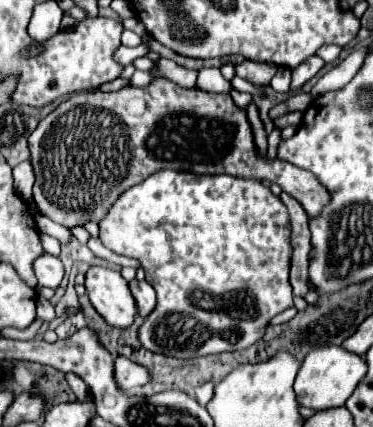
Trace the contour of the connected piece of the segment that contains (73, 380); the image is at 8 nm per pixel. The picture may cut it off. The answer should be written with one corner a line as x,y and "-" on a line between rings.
67,374
67,382
69,382
69,386
73,390
78,401
84,402
87,398
90,398
90,391
87,385
83,380
79,380
75,374

